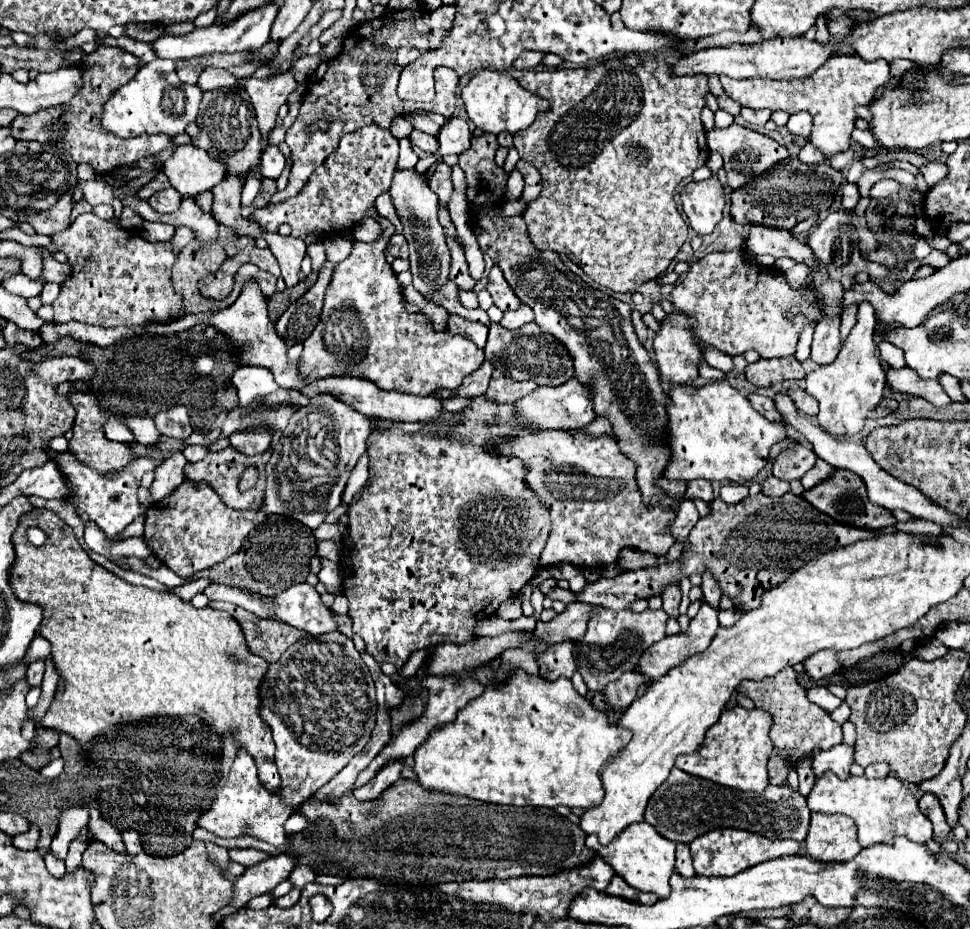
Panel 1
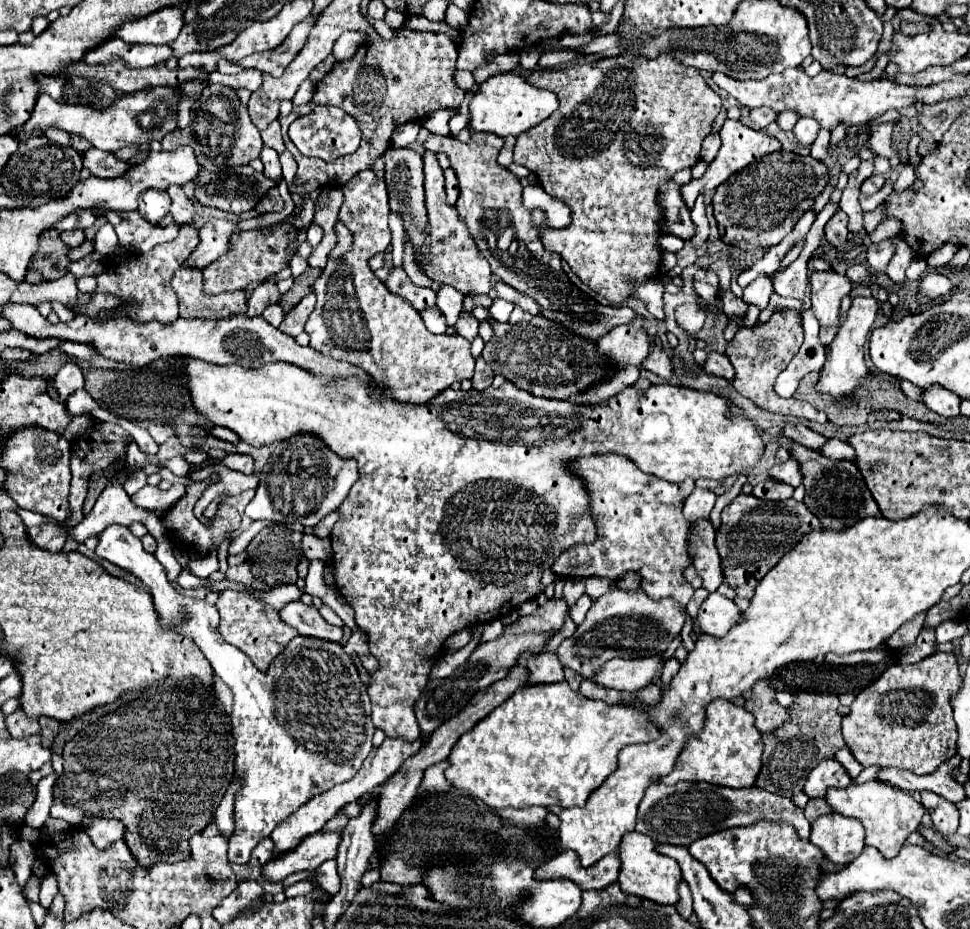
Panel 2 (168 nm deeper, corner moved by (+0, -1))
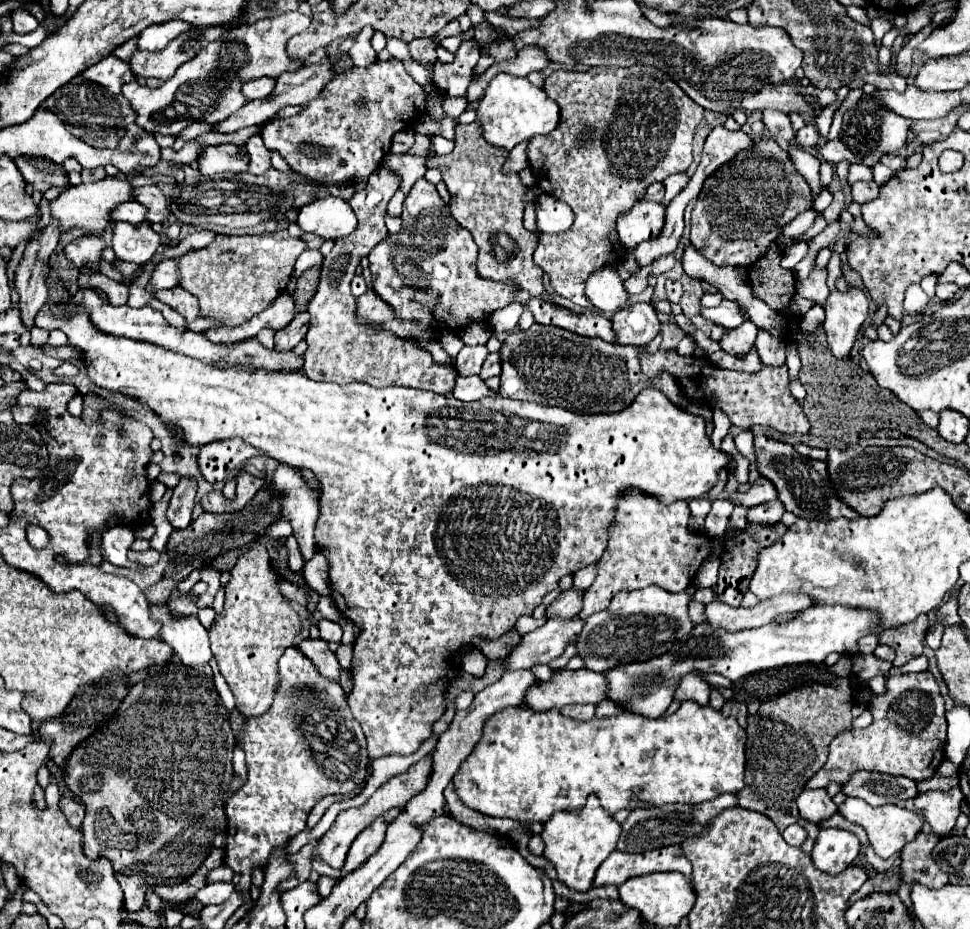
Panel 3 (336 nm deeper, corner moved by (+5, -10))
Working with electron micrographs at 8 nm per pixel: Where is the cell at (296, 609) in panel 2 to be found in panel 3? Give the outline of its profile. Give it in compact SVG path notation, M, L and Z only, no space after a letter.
M304 638L304 640L300 640L298 648L318 666L318 670L322 670L322 674L326 674L326 678L338 680L340 664L336 660L336 654L328 648L326 640L322 640L322 638Z

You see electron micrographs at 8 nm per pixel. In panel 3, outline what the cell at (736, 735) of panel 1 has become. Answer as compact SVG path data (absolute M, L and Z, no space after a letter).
M690 700L682 702L672 716L658 720L622 712L612 718L580 722L560 714L556 708L536 712L528 706L516 706L500 710L484 724L480 742L460 764L452 784L468 808L486 816L532 824L546 822L558 810L580 810L590 794L596 794L602 808L610 814L616 814L622 808L634 808L640 800L656 806L666 802L708 802L726 792L740 792L744 788L744 766L746 730L736 718L726 718L712 706L700 706Z

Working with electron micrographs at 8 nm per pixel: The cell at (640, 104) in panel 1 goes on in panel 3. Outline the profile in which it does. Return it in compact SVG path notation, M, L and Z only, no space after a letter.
M638 64L638 66L630 66L630 68L588 68L586 72L568 72L568 70L556 70L556 72L552 72L548 78L546 78L546 82L544 82L544 86L542 86L542 90L548 94L548 98L552 98L558 106L560 106L560 122L558 122L558 126L550 132L550 134L546 134L546 136L534 136L534 138L530 138L528 140L528 162L530 162L530 168L532 168L532 172L534 172L534 176L536 176L536 186L544 192L544 194L548 194L548 196L554 196L554 198L558 198L558 200L566 200L566 204L572 208L572 212L574 212L574 224L572 224L572 228L568 230L568 232L564 232L564 234L558 234L558 236L540 236L540 242L538 242L538 248L536 248L536 252L534 252L534 262L550 276L550 282L552 282L552 290L556 292L556 294L560 294L560 296L564 296L564 298L570 298L574 304L580 304L580 306L584 306L584 308L588 308L588 310L596 310L594 308L594 304L590 302L590 298L586 296L586 280L588 280L588 276L590 274L594 274L596 270L600 270L600 268L606 268L606 266L618 266L626 256L622 256L622 254L626 254L626 246L622 246L620 244L620 240L618 240L618 232L616 232L616 220L618 220L618 216L620 214L626 214L636 202L640 202L642 198L644 198L644 194L646 194L646 190L648 190L648 186L650 184L654 184L654 182L662 182L664 178L668 178L670 174L678 174L678 172L686 172L688 170L688 166L692 164L692 140L694 140L694 132L696 132L696 126L702 122L702 106L698 106L696 102L692 102L676 84L674 84L674 80L668 76L668 74L664 74L662 70L654 70L654 66L642 66L642 64Z

